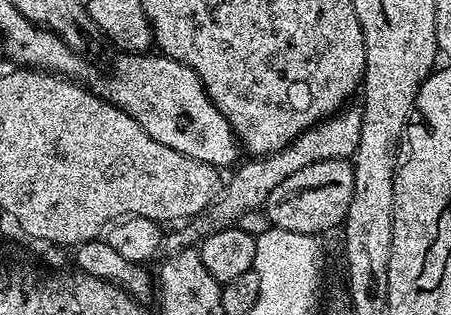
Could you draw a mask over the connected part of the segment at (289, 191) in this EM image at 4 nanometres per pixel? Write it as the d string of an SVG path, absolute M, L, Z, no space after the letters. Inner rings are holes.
M323 159L323 163L311 163L311 167L303 167L303 171L295 171L295 175L283 179L265 200L263 214L274 229L322 235L344 222L354 191L352 164L346 159Z

